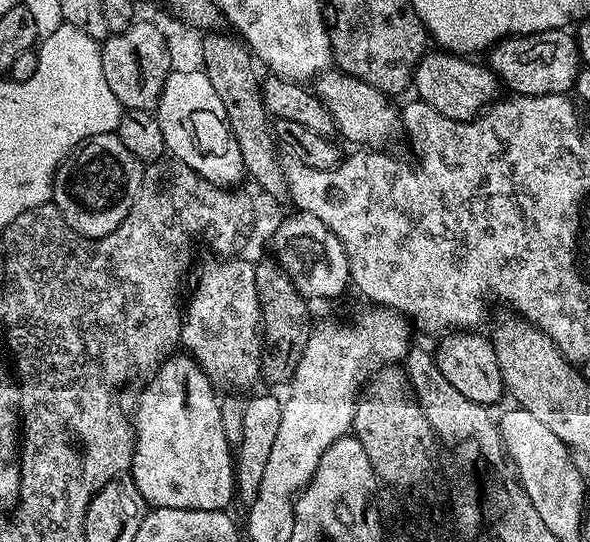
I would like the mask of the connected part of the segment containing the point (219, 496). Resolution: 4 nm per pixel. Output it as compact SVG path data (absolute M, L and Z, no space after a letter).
M167 358L153 372L154 380L138 399L138 408L132 414L134 462L129 474L151 508L226 511L229 503L236 499L236 459L224 433L220 399L214 396L215 384L205 371L193 358L185 358Z

